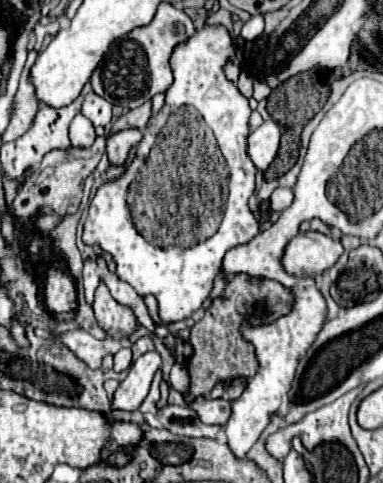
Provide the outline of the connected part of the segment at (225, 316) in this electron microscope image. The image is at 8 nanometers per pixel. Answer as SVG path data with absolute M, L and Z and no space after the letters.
M237 274L233 276L223 294L211 302L211 306L205 310L203 318L195 322L191 328L189 344L193 346L193 354L187 360L187 372L191 376L191 386L189 394L191 398L197 396L209 396L211 388L217 382L233 382L235 378L253 378L257 372L257 358L253 344L247 342L241 334L241 326L245 322L251 322L253 326L259 324L271 324L277 318L289 314L293 308L293 294L287 290L283 284L275 280L265 280L265 278L253 278L247 274Z

